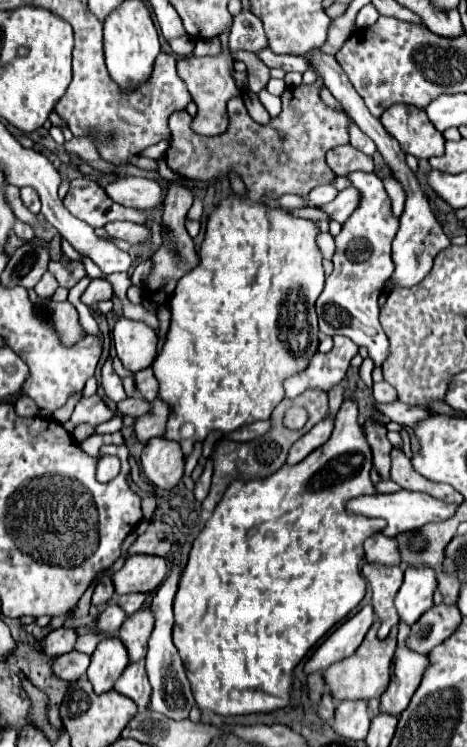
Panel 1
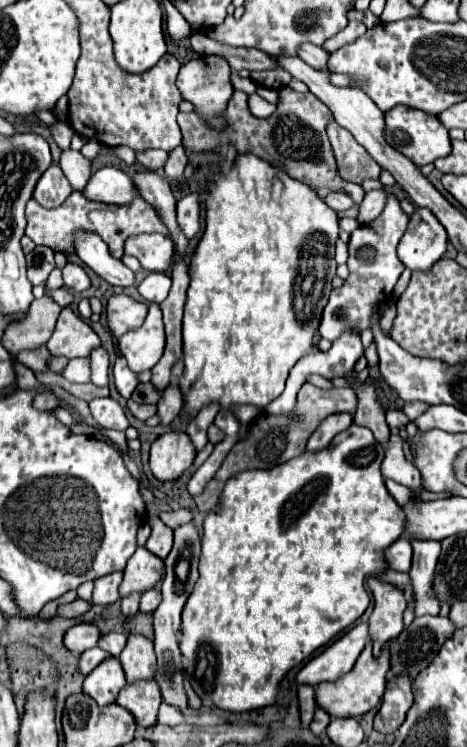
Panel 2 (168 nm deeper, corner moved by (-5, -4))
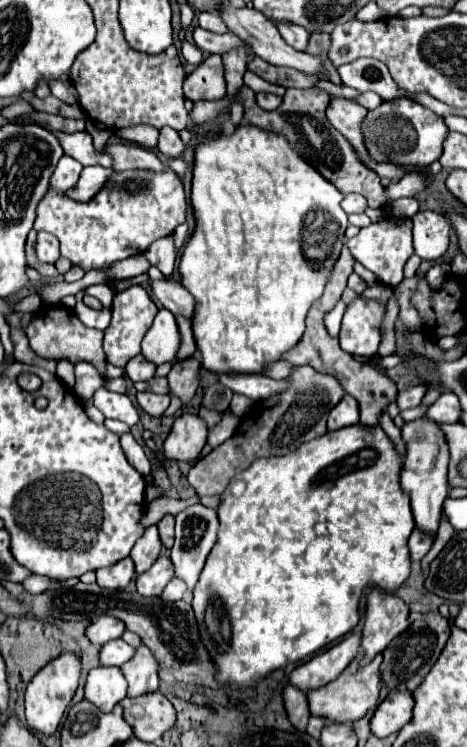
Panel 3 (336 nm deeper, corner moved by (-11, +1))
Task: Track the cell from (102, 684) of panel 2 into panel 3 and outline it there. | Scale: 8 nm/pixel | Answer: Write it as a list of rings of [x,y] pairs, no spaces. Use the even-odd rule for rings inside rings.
[[[93,668],[85,682],[85,698],[101,712],[111,712],[127,694],[127,682],[119,668]]]

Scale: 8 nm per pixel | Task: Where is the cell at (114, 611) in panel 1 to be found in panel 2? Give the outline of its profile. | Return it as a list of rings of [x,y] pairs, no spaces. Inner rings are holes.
[[[133,593],[133,595],[125,597],[125,599],[121,599],[121,615],[123,617],[137,615],[137,611],[139,611],[139,597],[141,597],[141,593]]]

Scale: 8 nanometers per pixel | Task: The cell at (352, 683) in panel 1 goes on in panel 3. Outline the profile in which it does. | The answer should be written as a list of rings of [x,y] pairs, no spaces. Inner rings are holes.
[[[359,652],[351,660],[351,664],[343,670],[343,674],[339,674],[339,678],[335,678],[327,686],[321,686],[317,690],[307,692],[311,716],[321,716],[321,718],[325,718],[329,722],[335,722],[335,724],[351,724],[351,722],[363,718],[367,714],[367,710],[377,706],[379,688],[381,688],[381,678],[379,678],[381,656],[371,660],[367,666],[359,666],[361,658],[363,658],[363,654]]]

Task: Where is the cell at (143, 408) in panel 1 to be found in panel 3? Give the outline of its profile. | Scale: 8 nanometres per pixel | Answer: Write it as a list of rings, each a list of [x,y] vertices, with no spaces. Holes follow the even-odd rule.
[[[139,392],[137,394],[137,402],[139,402],[139,406],[147,412],[147,414],[151,414],[151,416],[163,416],[163,412],[167,410],[167,406],[169,406],[169,400],[171,400],[171,396],[169,394],[153,394],[153,392]]]

